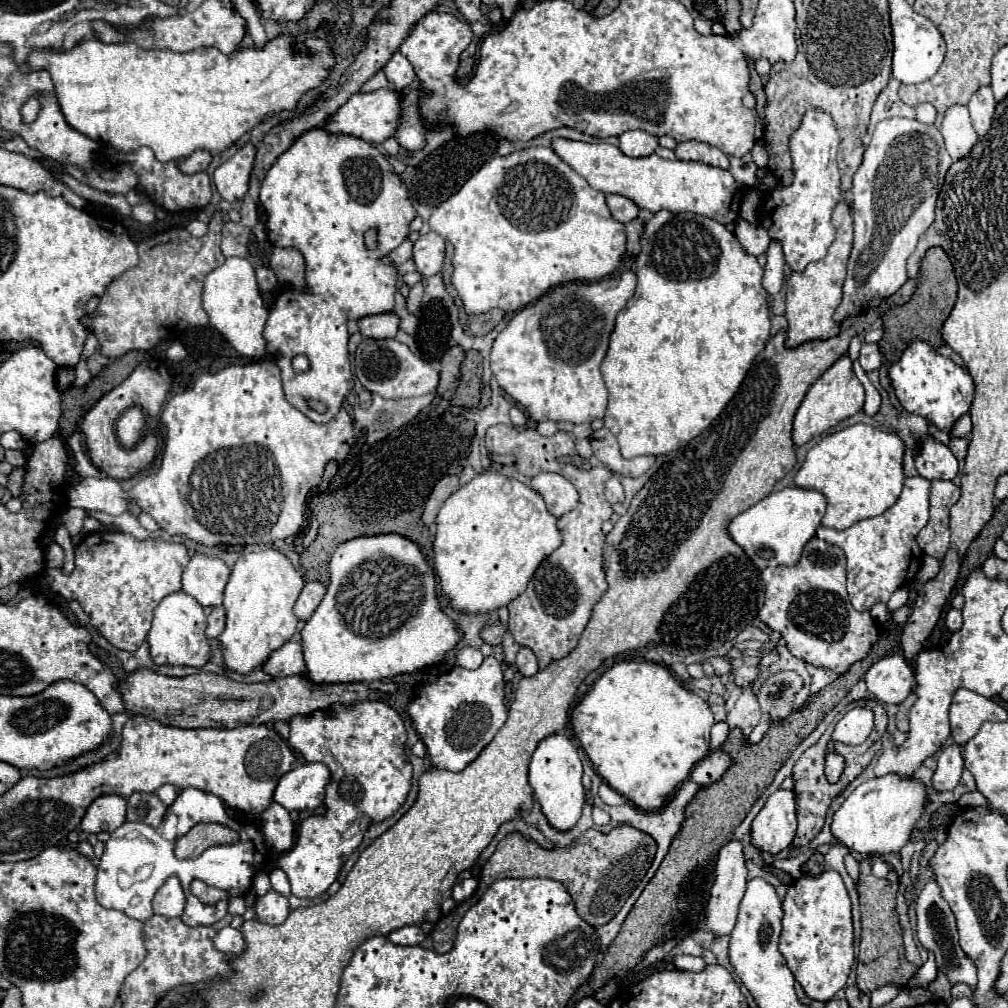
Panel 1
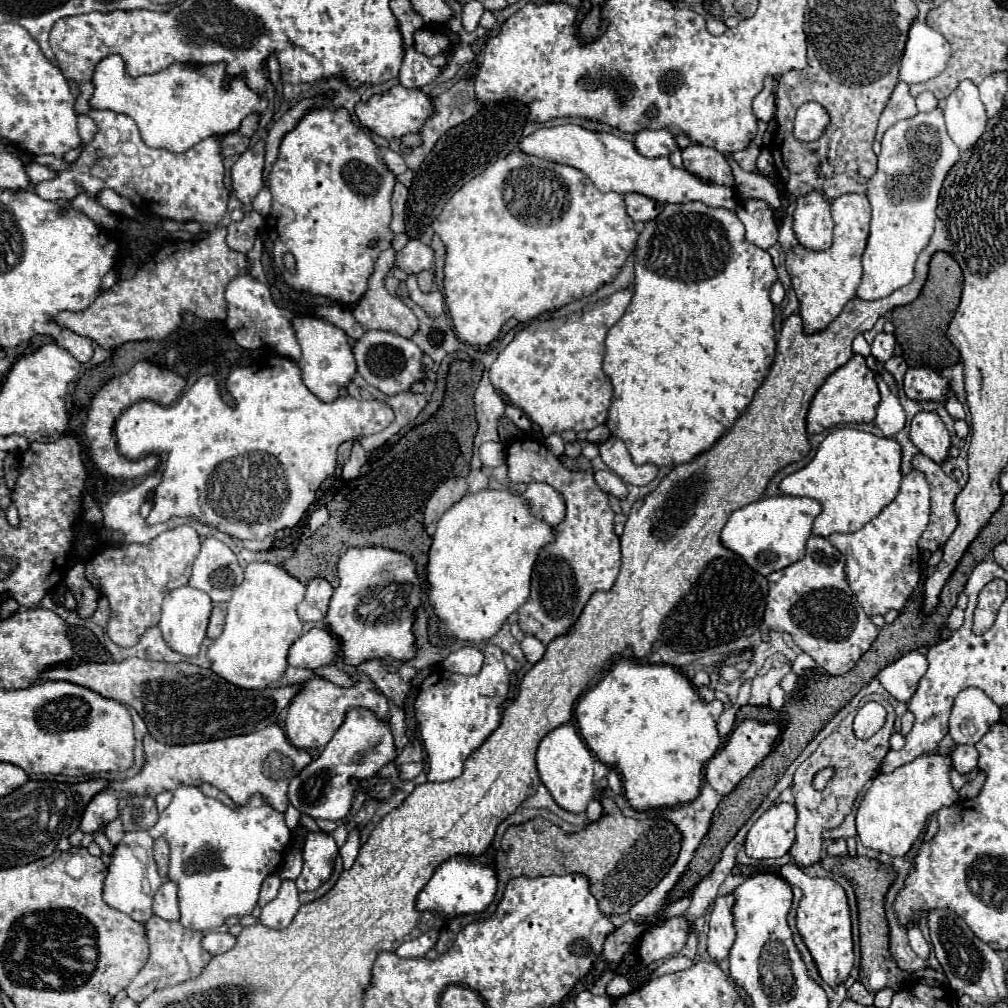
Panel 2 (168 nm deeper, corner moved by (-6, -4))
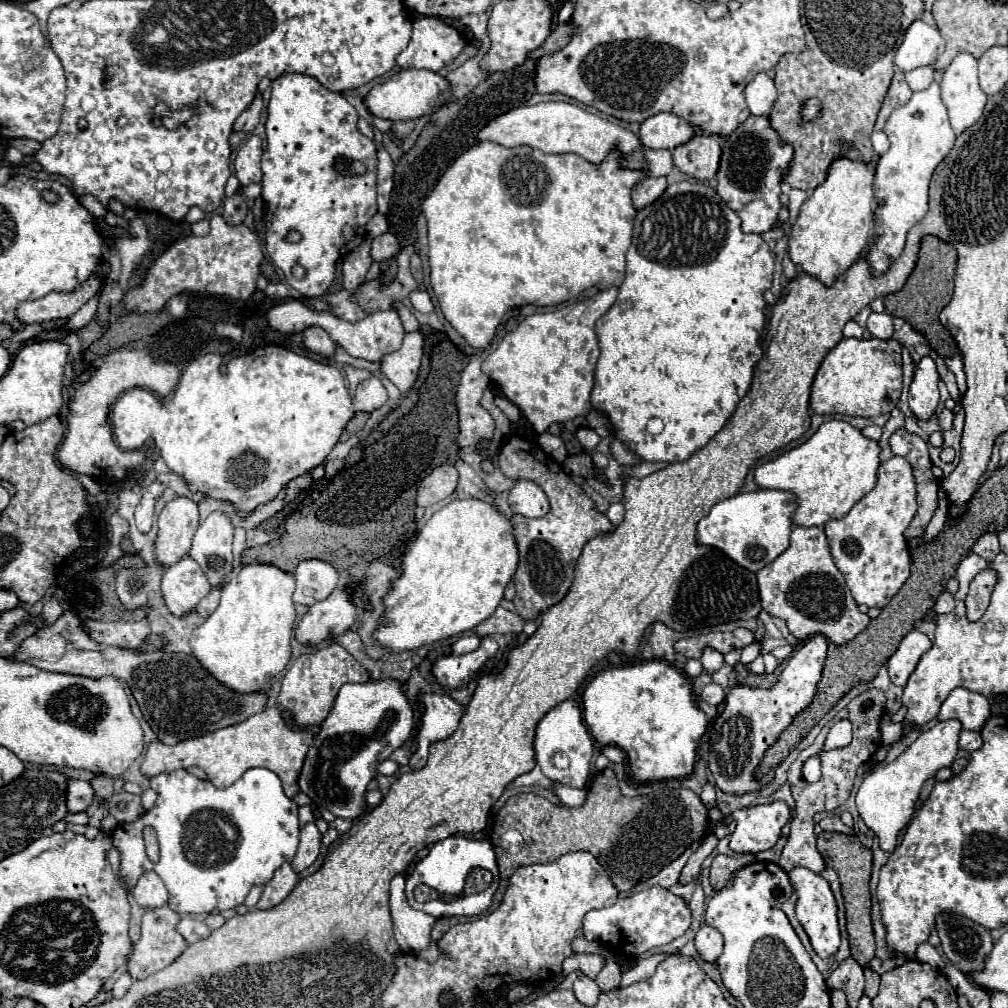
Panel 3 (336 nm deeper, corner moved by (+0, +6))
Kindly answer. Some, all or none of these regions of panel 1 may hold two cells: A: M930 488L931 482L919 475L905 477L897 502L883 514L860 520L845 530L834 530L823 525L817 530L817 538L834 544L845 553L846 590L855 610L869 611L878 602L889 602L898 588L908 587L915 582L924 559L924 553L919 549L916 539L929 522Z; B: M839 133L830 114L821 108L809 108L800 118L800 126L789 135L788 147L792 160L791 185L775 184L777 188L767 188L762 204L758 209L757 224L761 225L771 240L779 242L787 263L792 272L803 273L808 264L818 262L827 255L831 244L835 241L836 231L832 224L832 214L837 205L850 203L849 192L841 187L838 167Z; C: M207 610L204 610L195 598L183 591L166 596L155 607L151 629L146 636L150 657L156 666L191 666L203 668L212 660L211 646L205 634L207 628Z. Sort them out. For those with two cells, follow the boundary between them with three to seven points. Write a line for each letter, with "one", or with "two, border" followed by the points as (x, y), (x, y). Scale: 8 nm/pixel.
A: one
B: one
C: one

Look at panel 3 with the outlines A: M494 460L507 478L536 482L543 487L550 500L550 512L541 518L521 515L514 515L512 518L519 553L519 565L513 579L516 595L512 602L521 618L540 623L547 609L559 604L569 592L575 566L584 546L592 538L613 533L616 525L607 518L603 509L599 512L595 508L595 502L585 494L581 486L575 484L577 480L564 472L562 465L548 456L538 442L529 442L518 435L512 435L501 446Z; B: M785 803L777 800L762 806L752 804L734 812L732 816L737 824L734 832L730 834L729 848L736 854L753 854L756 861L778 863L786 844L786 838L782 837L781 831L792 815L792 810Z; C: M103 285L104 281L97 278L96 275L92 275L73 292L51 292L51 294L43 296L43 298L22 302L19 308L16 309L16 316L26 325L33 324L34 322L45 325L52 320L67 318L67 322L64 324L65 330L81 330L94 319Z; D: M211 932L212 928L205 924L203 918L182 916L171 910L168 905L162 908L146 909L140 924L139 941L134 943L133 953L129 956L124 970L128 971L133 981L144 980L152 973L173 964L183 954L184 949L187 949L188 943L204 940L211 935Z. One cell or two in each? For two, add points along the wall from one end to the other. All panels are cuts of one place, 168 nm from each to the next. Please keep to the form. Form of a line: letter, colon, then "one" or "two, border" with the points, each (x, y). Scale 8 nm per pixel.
A: one
B: two, border (781, 836), (770, 848), (763, 849), (755, 855)
C: two, border (99, 295), (92, 296), (67, 319)
D: two, border (183, 916), (175, 927), (188, 942)

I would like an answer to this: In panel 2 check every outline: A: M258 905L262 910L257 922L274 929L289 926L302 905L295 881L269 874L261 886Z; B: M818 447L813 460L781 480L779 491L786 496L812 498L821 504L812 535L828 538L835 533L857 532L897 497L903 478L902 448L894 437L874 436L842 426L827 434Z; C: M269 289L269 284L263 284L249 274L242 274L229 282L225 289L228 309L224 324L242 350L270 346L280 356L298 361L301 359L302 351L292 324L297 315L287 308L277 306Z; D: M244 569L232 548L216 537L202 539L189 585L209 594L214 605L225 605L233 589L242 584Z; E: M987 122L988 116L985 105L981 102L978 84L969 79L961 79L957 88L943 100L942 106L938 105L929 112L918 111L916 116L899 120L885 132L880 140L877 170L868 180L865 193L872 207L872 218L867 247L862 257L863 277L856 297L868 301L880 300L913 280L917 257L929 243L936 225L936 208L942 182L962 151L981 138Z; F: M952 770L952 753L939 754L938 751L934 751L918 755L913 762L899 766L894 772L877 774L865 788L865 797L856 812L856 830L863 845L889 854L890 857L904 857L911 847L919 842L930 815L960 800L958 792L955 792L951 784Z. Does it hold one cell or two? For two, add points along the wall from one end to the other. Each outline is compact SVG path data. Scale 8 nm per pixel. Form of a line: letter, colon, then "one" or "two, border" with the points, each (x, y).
A: two, border (282, 880), (276, 896), (262, 907)
B: one
C: one
D: one
E: two, border (942, 105), (945, 129), (961, 151)
F: one

